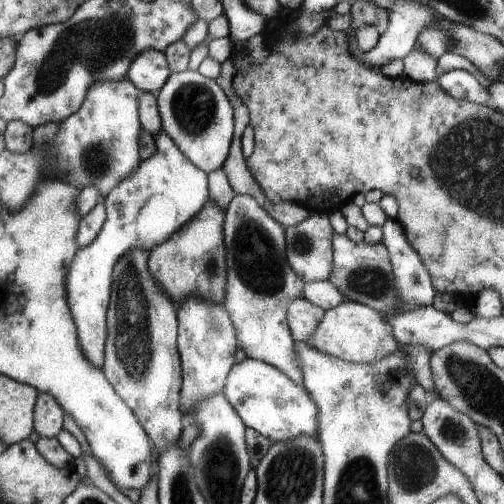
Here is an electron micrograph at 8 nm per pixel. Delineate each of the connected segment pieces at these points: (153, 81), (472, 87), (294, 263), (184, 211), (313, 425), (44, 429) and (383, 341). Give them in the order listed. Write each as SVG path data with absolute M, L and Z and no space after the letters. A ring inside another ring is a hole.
M146 49L136 56L128 77L141 91L156 94L172 73L166 53Z
M455 69L437 80L442 88L452 98L461 101L472 101L476 104L487 104L489 100L489 92L487 88L483 88L474 78L474 75L468 73L464 69Z
M311 213L301 224L286 228L287 256L291 267L303 281L326 281L331 276L334 258L334 245L331 240L334 234L329 214L326 213Z
M164 131L156 133L153 137L155 140L154 154L149 159L144 159L139 167L132 171L130 176L121 180L119 185L107 196L105 201L109 210L109 219L105 222L100 236L91 245L80 249L75 262L72 263L72 276L68 276L68 296L70 296L76 324L79 326L84 352L87 352L93 363L102 368L107 359L108 313L113 299L113 276L118 260L128 254L132 248L146 249L150 252L152 247L167 241L180 227L188 224L196 214L199 214L204 203L207 203L211 196L207 173L192 164L187 156L184 156L175 140L172 140L172 137Z
M246 357L232 367L224 394L235 406L243 423L274 442L290 440L298 435L319 436L319 407L302 384L299 385L274 365Z
M41 392L35 412L36 432L41 437L58 437L64 430L66 412L63 404L55 396Z
M348 299L328 309L319 328L304 342L342 360L366 365L386 359L400 346L391 324L380 311Z

